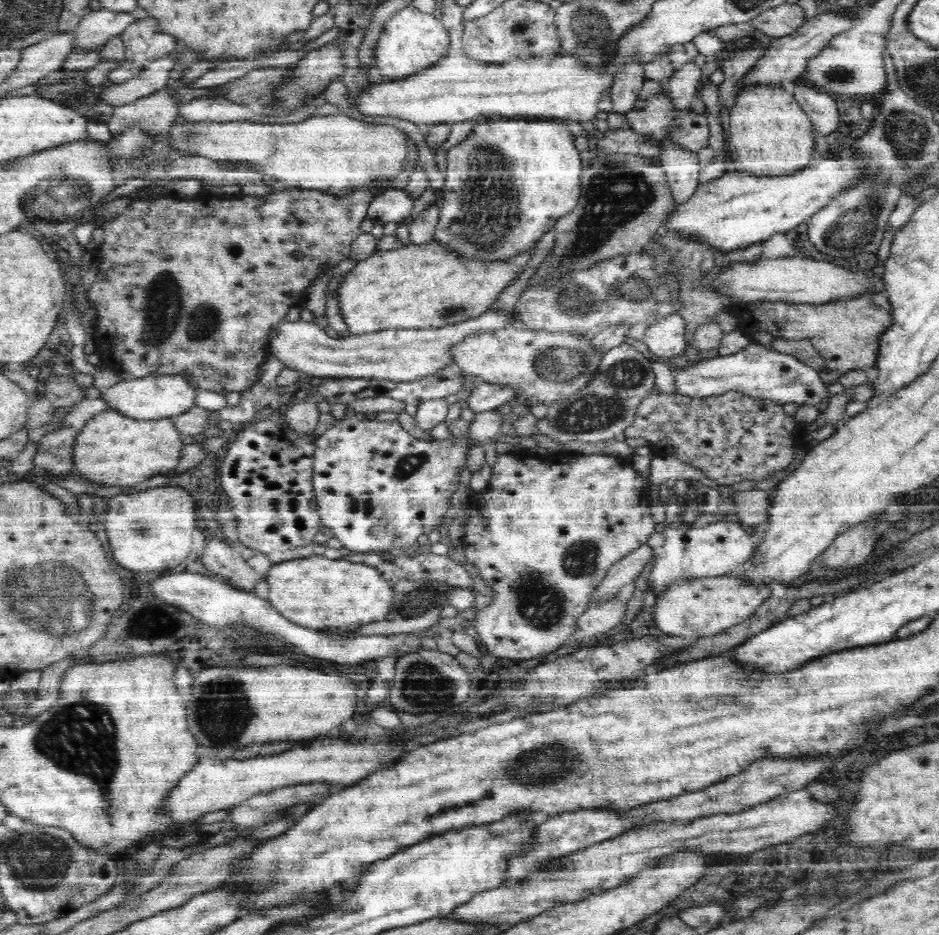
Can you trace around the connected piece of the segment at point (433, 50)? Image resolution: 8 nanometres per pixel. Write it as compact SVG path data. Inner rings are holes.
M408 6L398 10L398 14L384 24L384 32L380 32L374 50L374 65L386 81L403 80L404 77L416 76L430 69L436 62L446 58L450 49L450 38L442 22L433 14Z

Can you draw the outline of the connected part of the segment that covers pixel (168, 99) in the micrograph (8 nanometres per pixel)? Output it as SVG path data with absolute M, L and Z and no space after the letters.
M165 86L154 94L114 107L107 125L114 136L124 134L128 128L138 128L150 137L160 137L168 133L180 117L180 105L178 97L172 95L172 89Z

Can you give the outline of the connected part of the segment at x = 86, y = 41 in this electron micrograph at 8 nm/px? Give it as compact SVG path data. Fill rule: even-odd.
M106 9L90 11L75 29L74 49L81 49L86 53L106 46L110 38L121 36L130 24L138 20L138 16L142 14L113 12Z

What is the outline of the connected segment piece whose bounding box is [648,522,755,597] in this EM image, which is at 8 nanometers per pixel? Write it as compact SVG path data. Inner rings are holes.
M716 522L716 524L708 524L704 528L690 528L686 532L682 528L670 528L669 524L667 524L663 534L666 538L663 543L664 555L653 560L650 574L652 576L652 584L648 597L651 597L651 594L656 597L656 594L660 594L660 590L664 590L664 586L680 582L684 578L708 578L708 576L716 577L733 574L734 570L747 560L750 560L755 552L754 544L750 542L750 536L742 530L742 526L738 522Z

